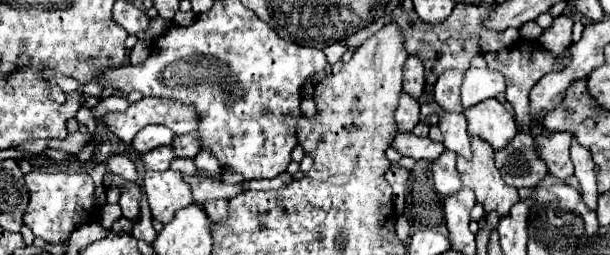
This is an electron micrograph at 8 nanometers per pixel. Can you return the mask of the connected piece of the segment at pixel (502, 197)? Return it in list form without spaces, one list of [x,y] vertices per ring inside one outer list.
[[[473,140],[473,158],[457,158],[457,170],[461,176],[463,186],[469,186],[475,192],[475,200],[485,206],[483,210],[489,212],[499,212],[501,216],[507,216],[511,206],[519,202],[517,188],[509,188],[495,166],[493,160],[493,146],[485,144],[485,140]]]

